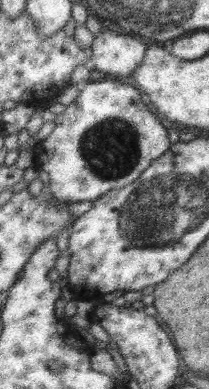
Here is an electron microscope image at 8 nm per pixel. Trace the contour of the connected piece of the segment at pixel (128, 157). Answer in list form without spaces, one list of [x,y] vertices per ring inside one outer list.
[[[114,80],[91,81],[80,84],[79,87],[78,96],[66,106],[62,114],[55,116],[52,132],[39,141],[42,156],[34,158],[37,169],[48,174],[48,188],[52,198],[58,202],[95,201],[108,190],[122,188],[138,178],[152,160],[158,158],[170,146],[164,126],[142,102],[144,96],[136,88]]]

